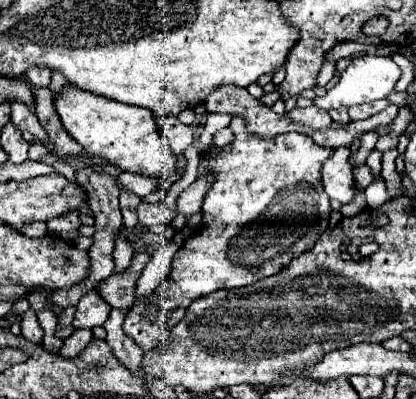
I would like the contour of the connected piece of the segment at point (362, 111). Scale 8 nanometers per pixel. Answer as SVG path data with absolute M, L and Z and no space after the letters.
M383 99L383 101L379 101L379 103L369 103L369 105L359 105L359 107L351 107L349 109L349 117L351 117L351 121L361 121L361 119L369 119L371 115L375 115L375 113L379 113L379 111L383 111L385 107L389 105L389 101L387 99Z

